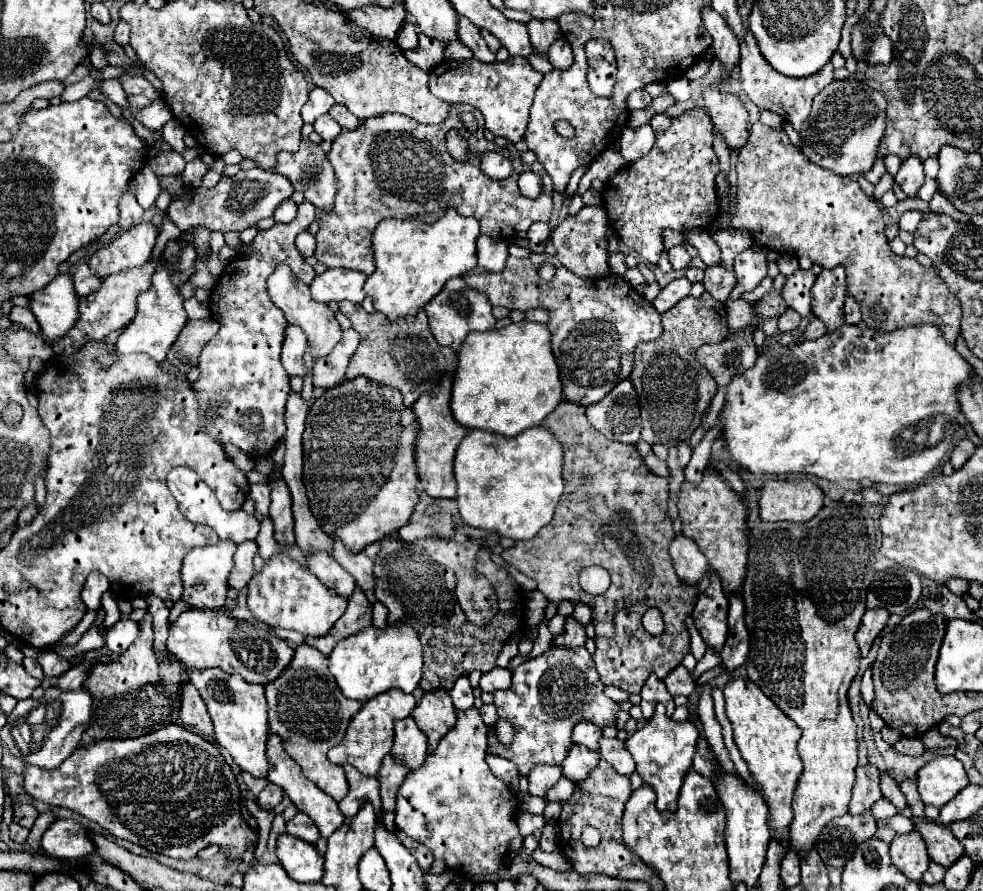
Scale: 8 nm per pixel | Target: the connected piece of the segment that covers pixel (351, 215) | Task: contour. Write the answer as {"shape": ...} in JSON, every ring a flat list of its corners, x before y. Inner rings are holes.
{"shape":[[452,105,450,117,440,125,422,125,404,115,384,115,366,119,360,129,342,131,332,143,328,155,338,179,338,193,332,211,320,217,320,229,316,233,316,259,338,261,324,263,328,267,356,269,366,275,374,273,374,253,368,247,376,225,382,219,420,219,424,223,438,221,448,209,456,209,464,217,476,217,480,221,480,233,508,239,520,231,528,231,536,221,548,221,552,213,552,181,540,163,524,165,514,159,514,171,508,179,490,179,480,171,480,155,490,151,492,145,484,139,484,127,478,125,476,133,468,133,460,123,460,113,466,105],[458,129,468,141,470,159,456,161,446,151,446,133],[524,171,534,171,542,179,542,193,536,199,528,199,518,191,518,177]]}

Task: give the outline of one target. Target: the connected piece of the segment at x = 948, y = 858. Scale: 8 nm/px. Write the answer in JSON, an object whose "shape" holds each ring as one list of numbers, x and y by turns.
{"shape":[[912,819,916,825,916,831,924,837,926,847,928,847,928,855,932,861,936,861,942,867,950,867,952,863,956,863,962,855,964,855,964,847,960,845,960,841,950,833,948,827,944,825,936,825,928,819]]}

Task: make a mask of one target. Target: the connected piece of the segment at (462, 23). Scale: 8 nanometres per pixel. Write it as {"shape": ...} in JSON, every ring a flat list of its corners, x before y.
{"shape":[[458,17,458,31,456,33,458,33,458,39,474,53,476,59,486,61,486,63,496,61,494,53,488,51,488,45,482,39,480,29,476,25,472,25,472,21,468,21,468,17]]}

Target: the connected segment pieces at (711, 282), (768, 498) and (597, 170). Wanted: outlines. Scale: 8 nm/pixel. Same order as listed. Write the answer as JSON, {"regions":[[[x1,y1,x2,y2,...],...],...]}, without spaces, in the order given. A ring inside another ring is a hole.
{"regions":[[[708,267,704,271,702,285,716,301,724,303,730,297,732,289,736,287,736,273,724,267]],[[810,479,764,483,758,499,762,521,810,521,824,505,824,493]],[[606,149,604,153,600,153,600,157,596,157,596,161,592,161,592,165,588,167,588,171,580,179,576,193,578,195,584,195,591,188,592,179,600,179,602,183,606,183,624,165,626,165,626,161,624,161,624,157,618,151]]]}

